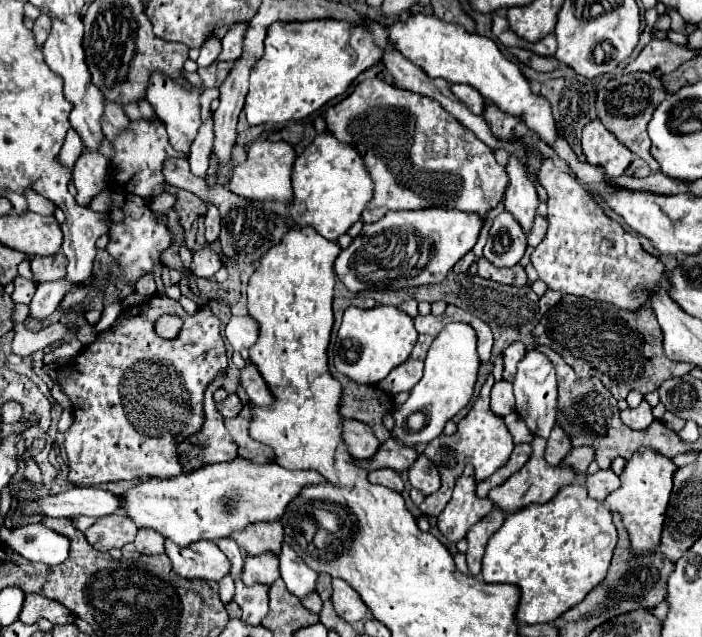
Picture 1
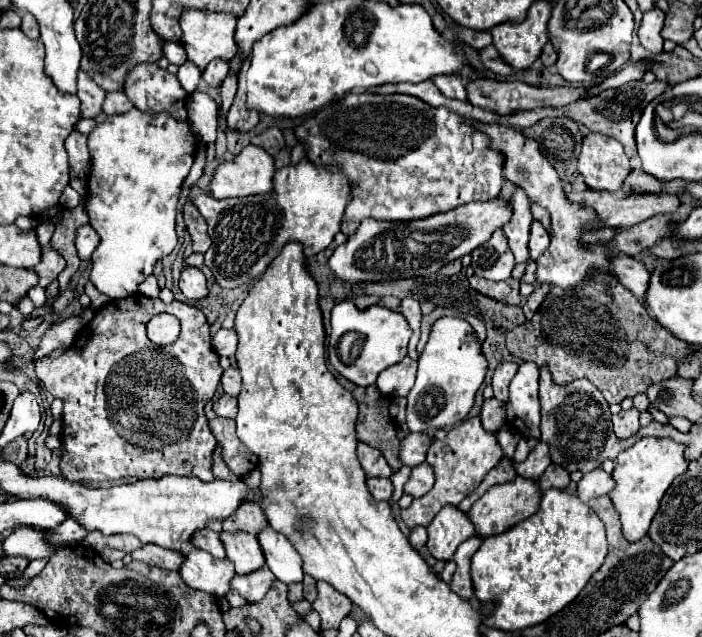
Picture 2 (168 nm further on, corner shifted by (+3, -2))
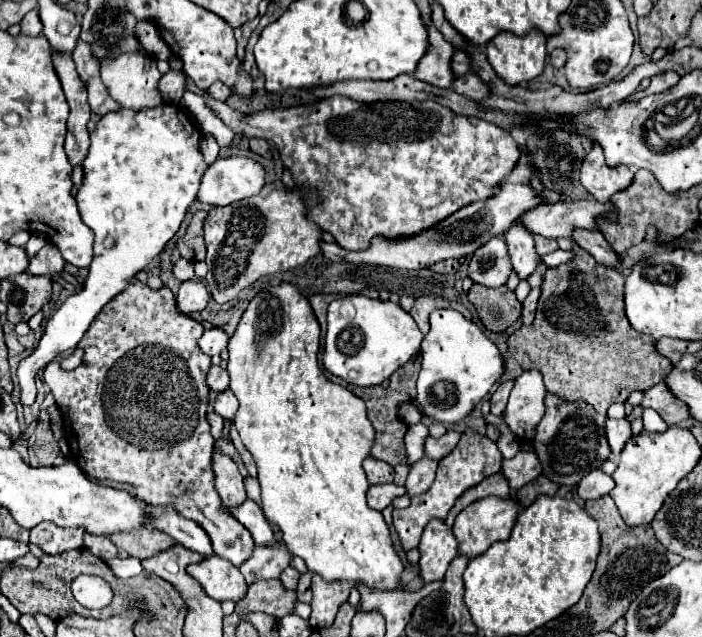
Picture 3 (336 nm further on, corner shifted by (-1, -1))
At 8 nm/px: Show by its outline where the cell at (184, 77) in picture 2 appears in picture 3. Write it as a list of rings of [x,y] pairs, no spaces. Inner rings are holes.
[[[168,71],[166,75],[162,75],[160,93],[164,95],[164,101],[178,105],[182,99],[182,93],[186,91],[184,81],[186,81],[186,73],[182,73],[182,71]]]

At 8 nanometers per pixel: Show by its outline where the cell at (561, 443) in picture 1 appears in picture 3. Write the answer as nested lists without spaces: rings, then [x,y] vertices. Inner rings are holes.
[[[518,451],[516,457],[502,463],[500,473],[508,479],[510,489],[516,491],[540,475],[540,461],[532,451]]]

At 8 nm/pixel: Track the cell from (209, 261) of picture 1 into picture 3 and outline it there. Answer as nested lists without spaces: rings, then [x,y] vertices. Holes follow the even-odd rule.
[[[192,279],[180,285],[176,295],[176,305],[182,315],[190,315],[190,313],[200,313],[208,305],[208,299],[210,299],[210,293],[206,285],[202,281]]]

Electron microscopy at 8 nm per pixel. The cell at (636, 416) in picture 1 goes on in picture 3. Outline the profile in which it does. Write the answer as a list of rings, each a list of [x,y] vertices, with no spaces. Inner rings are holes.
[[[606,419],[606,439],[612,447],[612,455],[618,455],[626,441],[632,437],[630,421],[624,419]]]

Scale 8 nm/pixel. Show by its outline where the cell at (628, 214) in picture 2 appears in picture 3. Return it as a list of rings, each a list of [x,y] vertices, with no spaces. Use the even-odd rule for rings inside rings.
[[[594,199],[576,201],[576,203],[542,203],[532,211],[524,213],[520,223],[532,235],[542,235],[546,239],[570,237],[574,227],[596,229],[596,215],[608,213],[612,217],[610,203],[598,203]]]

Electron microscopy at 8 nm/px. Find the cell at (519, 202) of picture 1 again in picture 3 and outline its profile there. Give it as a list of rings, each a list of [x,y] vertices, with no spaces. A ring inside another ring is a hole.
[[[514,223],[506,231],[504,239],[508,245],[508,255],[510,255],[514,273],[518,275],[520,281],[528,279],[534,273],[534,269],[538,267],[538,253],[534,249],[532,235],[520,223]]]

